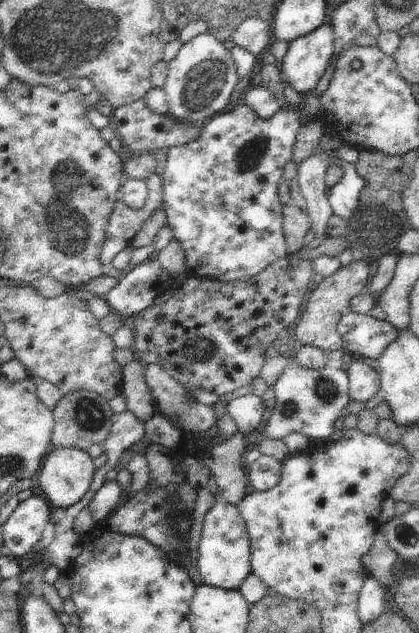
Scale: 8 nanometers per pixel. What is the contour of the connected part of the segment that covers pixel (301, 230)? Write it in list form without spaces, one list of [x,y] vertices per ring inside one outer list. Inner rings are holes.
[[[290,201],[282,206],[282,214],[286,252],[290,255],[304,247],[305,236],[310,230],[310,224],[306,212],[290,204]]]

